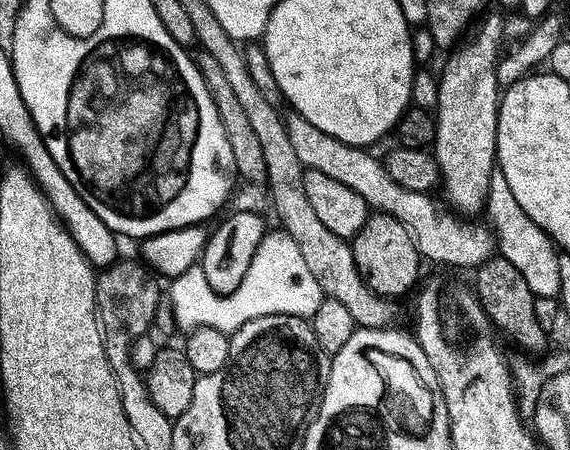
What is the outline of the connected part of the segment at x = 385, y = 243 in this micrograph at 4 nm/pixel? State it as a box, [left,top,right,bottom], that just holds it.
[352,213,424,300]

